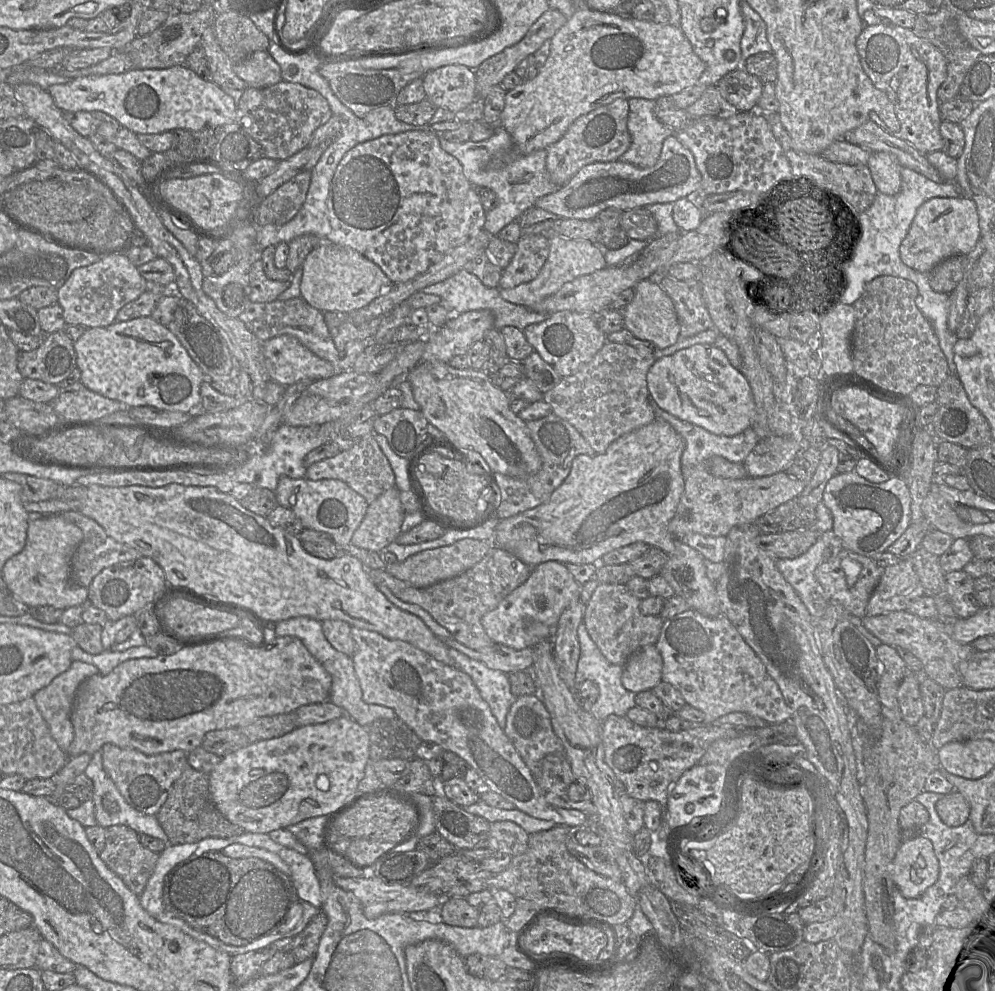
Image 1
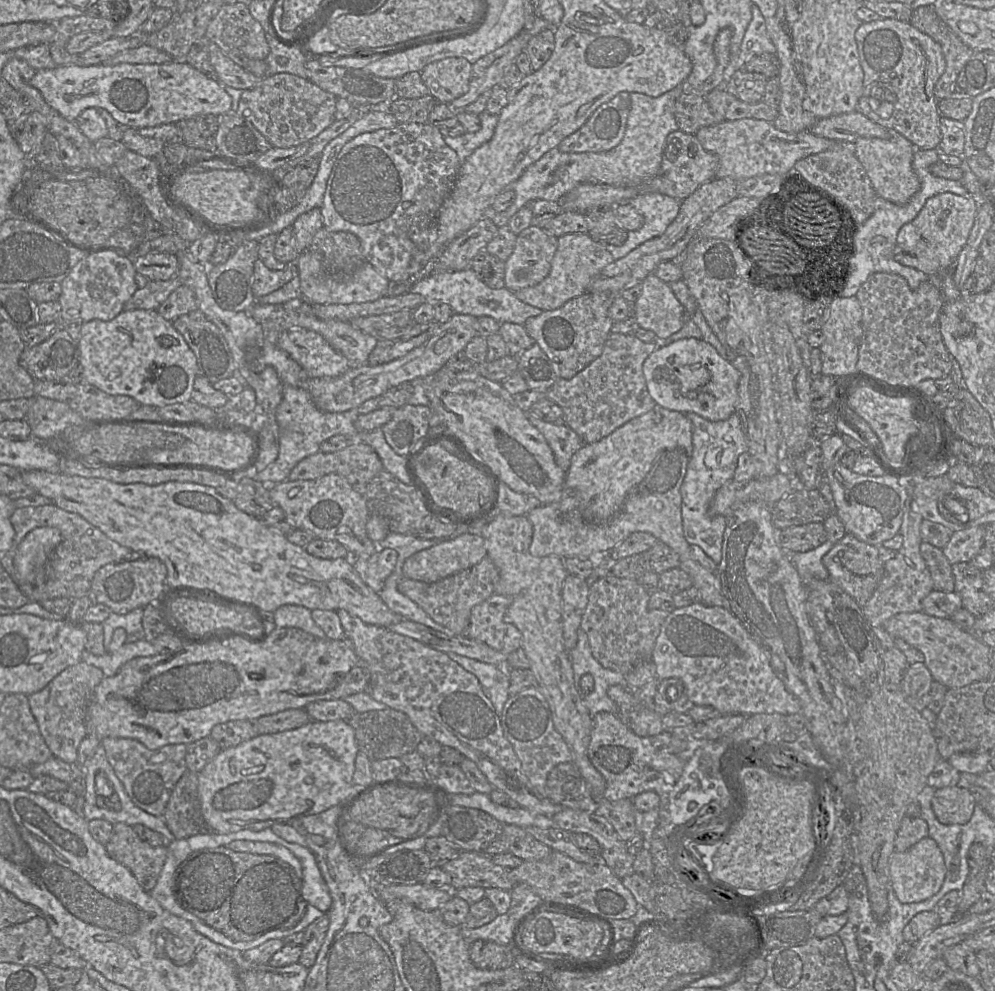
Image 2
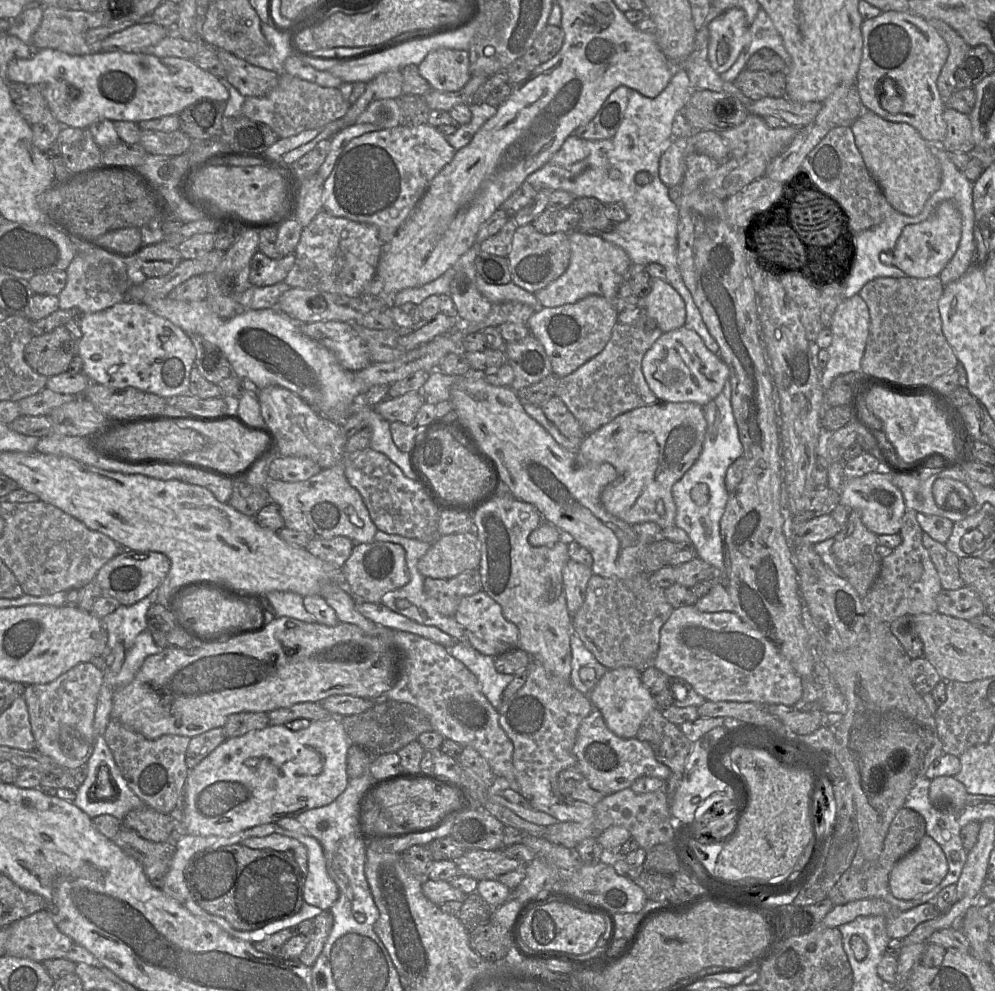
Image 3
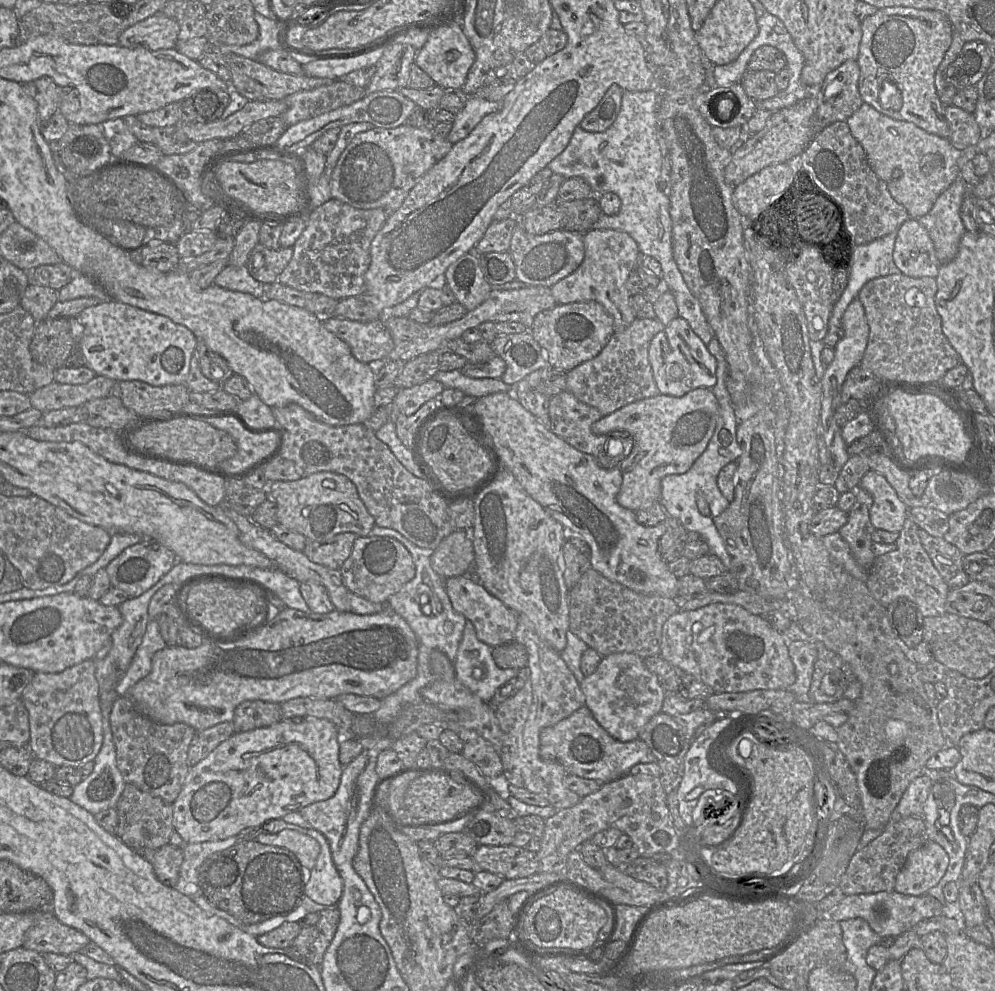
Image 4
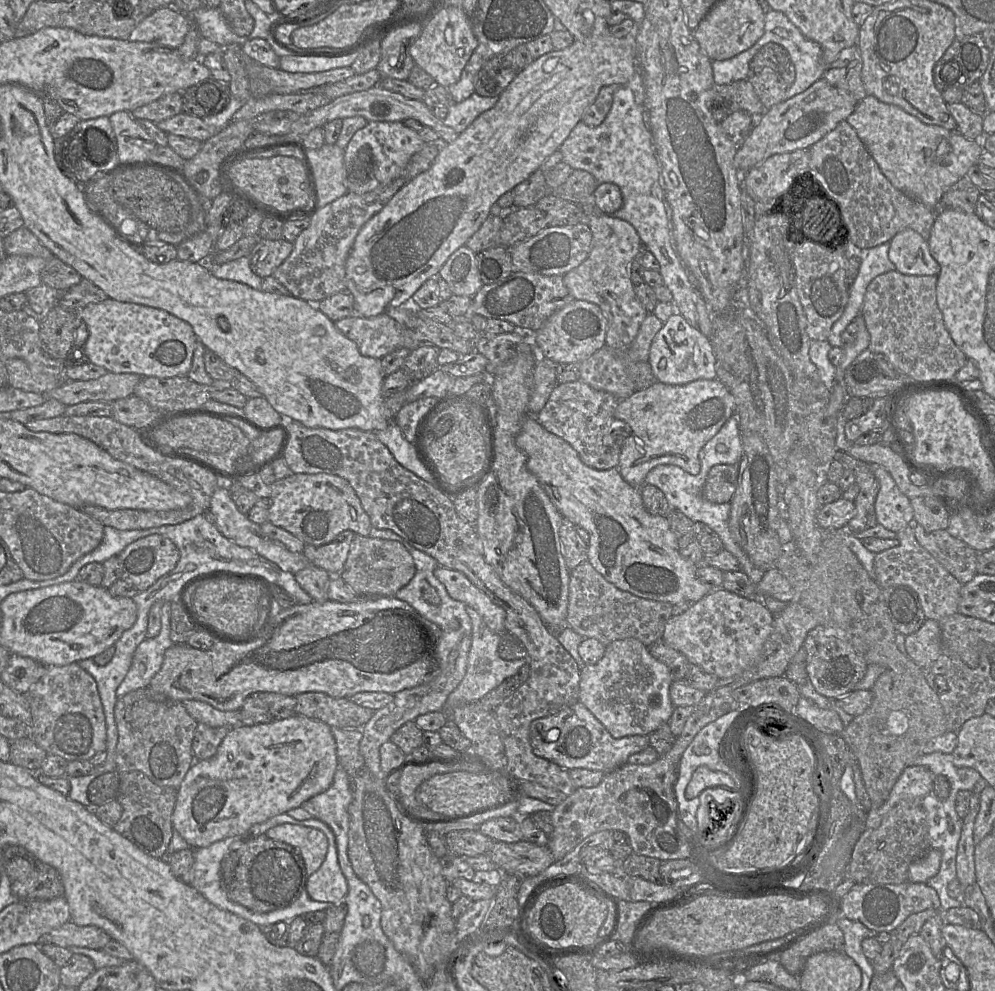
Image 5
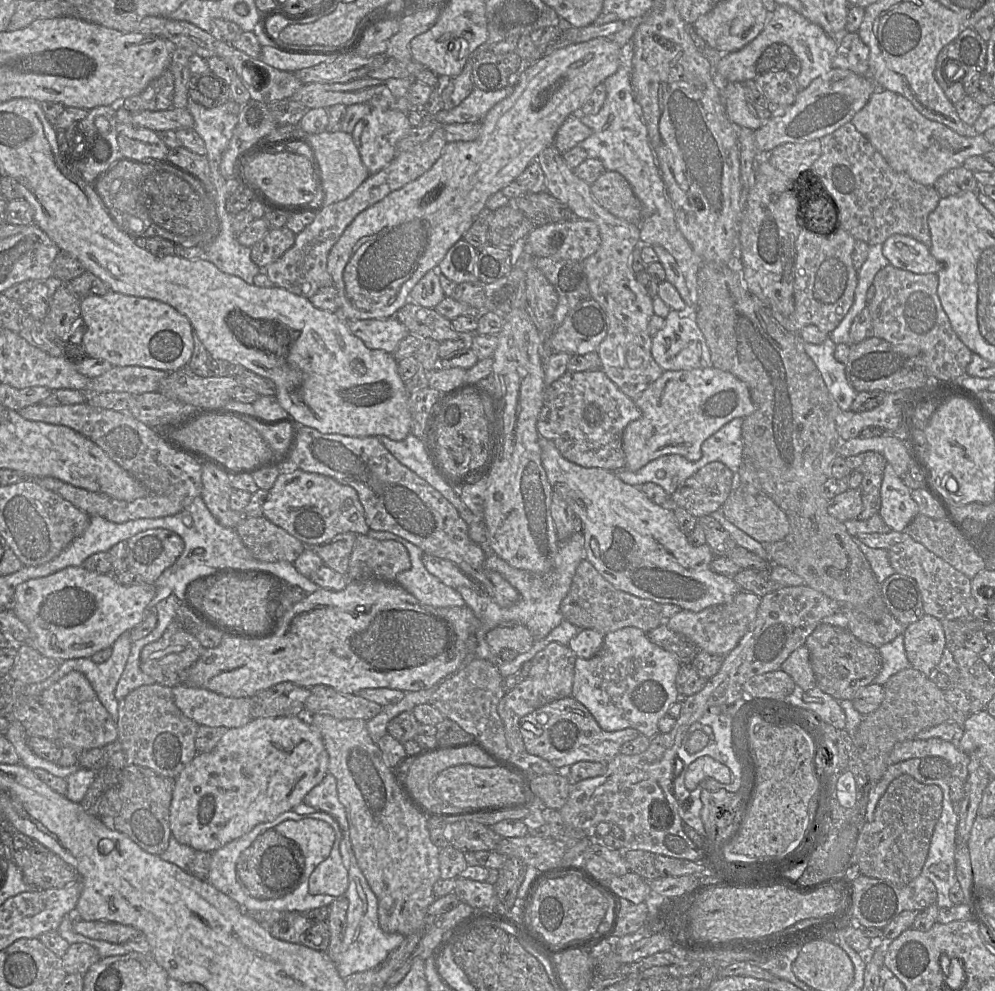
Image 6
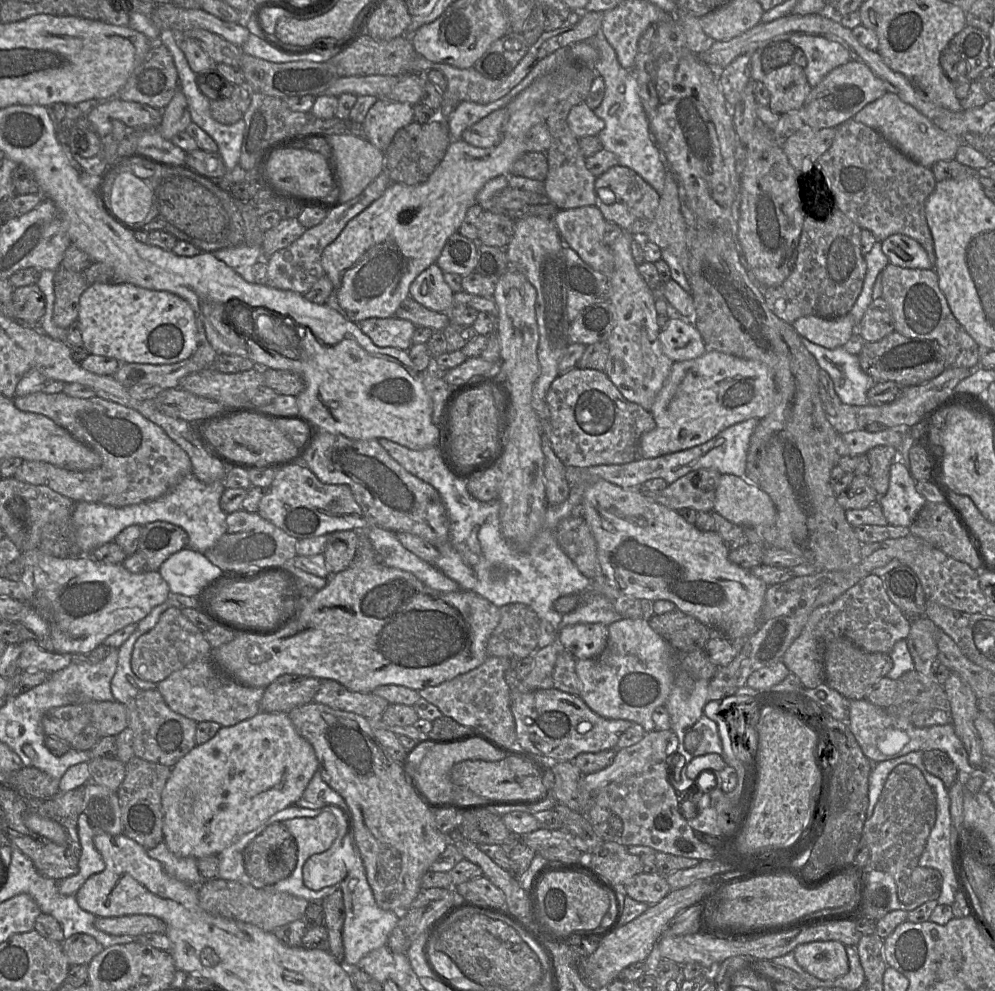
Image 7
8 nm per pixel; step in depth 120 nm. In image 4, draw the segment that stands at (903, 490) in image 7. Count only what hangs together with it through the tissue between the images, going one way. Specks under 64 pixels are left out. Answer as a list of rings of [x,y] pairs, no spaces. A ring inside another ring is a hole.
[[[870,469],[860,480],[859,487],[872,496],[873,504],[869,515],[875,529],[899,533],[909,516],[909,508],[887,479]]]

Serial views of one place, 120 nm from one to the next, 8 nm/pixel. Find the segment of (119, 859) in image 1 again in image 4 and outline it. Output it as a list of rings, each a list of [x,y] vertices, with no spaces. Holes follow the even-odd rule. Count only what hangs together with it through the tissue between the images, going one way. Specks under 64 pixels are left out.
[[[168,843],[157,849],[144,849],[141,854],[151,863],[160,882],[175,887],[184,860],[183,847]]]

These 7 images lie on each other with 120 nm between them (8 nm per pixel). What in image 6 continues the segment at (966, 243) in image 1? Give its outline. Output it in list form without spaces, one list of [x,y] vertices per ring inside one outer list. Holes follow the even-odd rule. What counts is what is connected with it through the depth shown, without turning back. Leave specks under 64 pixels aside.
[[[894,234],[884,243],[883,255],[890,265],[914,274],[937,274],[939,264],[930,249],[914,238]]]

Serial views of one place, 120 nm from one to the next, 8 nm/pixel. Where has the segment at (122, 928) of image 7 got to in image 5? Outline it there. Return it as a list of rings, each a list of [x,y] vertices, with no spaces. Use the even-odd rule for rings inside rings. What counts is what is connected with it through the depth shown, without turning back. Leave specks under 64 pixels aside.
[[[68,921],[62,926],[44,934],[42,944],[54,944],[64,948],[85,947],[101,950],[112,938],[97,926],[79,926]]]

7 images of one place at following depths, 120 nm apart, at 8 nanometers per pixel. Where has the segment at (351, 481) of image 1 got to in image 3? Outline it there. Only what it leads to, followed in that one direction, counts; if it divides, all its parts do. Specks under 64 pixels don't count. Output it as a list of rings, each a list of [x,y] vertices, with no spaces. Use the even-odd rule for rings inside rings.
[[[275,456],[269,467],[269,480],[299,482],[318,474],[322,468],[305,457]]]

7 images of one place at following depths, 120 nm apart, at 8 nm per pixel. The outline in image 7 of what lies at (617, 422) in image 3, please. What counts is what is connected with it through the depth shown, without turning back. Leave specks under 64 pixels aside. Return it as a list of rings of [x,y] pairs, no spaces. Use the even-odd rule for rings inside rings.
[[[707,350],[698,358],[674,362],[664,386],[653,403],[651,414],[656,428],[642,436],[640,457],[656,458],[702,445],[733,424],[749,418],[762,419],[772,411],[775,404],[776,385],[773,375],[770,369],[759,361]]]

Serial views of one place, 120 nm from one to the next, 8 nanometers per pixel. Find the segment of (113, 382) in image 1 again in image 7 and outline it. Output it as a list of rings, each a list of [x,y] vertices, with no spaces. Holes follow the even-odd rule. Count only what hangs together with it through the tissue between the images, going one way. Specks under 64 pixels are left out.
[[[129,283],[88,285],[79,299],[77,322],[81,327],[83,345],[90,354],[114,358],[121,364],[172,364],[190,358],[197,346],[195,312],[187,301],[167,291]]]

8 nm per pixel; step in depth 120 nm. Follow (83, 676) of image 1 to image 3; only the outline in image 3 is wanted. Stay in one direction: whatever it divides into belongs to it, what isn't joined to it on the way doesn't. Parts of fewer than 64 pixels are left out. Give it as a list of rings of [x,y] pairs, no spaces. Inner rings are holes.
[[[91,662],[80,663],[47,684],[26,685],[24,699],[36,750],[54,759],[65,770],[86,765],[93,753],[94,718],[104,672]]]

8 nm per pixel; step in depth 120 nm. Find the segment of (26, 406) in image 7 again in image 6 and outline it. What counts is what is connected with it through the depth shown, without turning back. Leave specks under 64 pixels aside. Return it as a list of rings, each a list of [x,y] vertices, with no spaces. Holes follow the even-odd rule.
[[[39,403],[25,407],[17,413],[29,421],[73,429],[99,446],[110,459],[147,489],[146,496],[133,501],[123,501],[75,487],[53,477],[31,478],[40,487],[60,495],[89,516],[103,517],[117,524],[142,518],[162,518],[181,512],[202,494],[202,462],[173,450],[158,436],[156,429],[136,420],[127,412],[101,409],[87,403],[59,406]]]

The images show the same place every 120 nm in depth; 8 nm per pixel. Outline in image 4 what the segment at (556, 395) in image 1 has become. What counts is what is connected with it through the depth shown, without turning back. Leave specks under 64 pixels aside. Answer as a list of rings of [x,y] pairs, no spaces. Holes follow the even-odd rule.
[[[635,319],[622,332],[614,331],[607,345],[593,359],[567,372],[566,390],[579,401],[595,407],[602,416],[613,413],[632,402],[659,394],[648,359],[653,337],[665,325],[656,319]]]

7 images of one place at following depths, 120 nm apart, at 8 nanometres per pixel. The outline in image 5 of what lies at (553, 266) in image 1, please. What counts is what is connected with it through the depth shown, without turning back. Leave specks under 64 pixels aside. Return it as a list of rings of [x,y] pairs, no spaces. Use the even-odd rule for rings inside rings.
[[[562,185],[551,193],[580,205],[592,232],[592,248],[589,256],[578,267],[563,275],[563,282],[575,300],[588,301],[601,308],[608,320],[606,346],[617,353],[622,353],[621,363],[635,383],[636,390],[644,390],[656,381],[649,361],[632,362],[623,353],[636,338],[641,323],[648,315],[637,298],[635,285],[631,281],[632,261],[643,248],[641,238],[627,221],[603,213],[596,206],[593,194],[590,197],[573,197],[562,191]]]

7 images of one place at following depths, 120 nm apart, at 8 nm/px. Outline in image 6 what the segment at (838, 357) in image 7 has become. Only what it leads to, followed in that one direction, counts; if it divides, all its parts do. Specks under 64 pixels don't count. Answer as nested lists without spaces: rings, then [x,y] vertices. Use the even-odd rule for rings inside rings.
[[[827,338],[822,344],[803,343],[808,356],[819,370],[825,385],[842,411],[851,410],[851,405],[857,396],[856,390],[849,383],[846,376],[846,365],[838,362],[834,357],[836,344]]]

